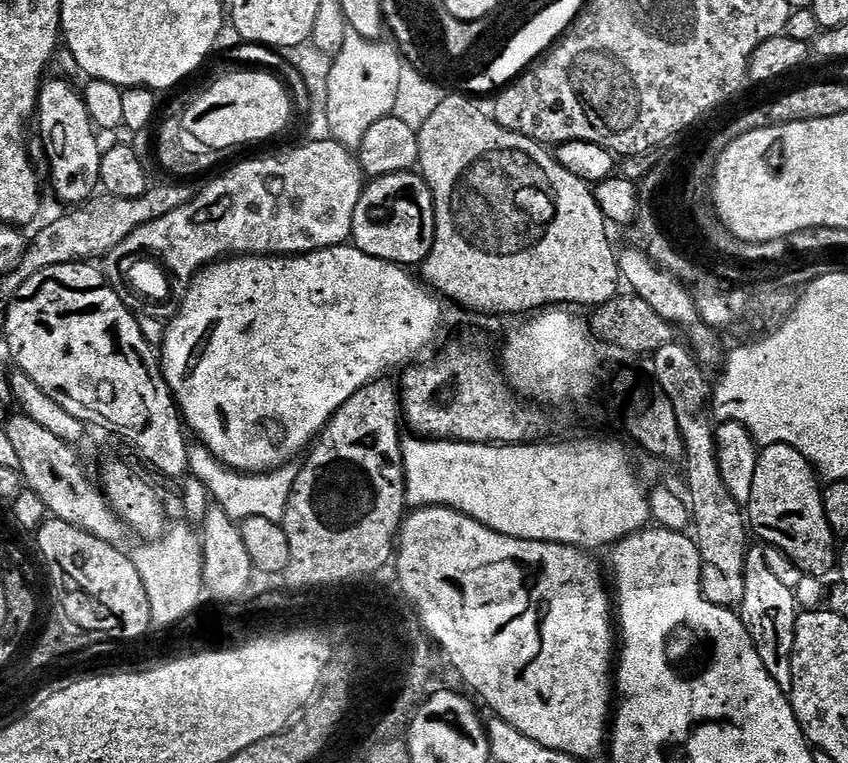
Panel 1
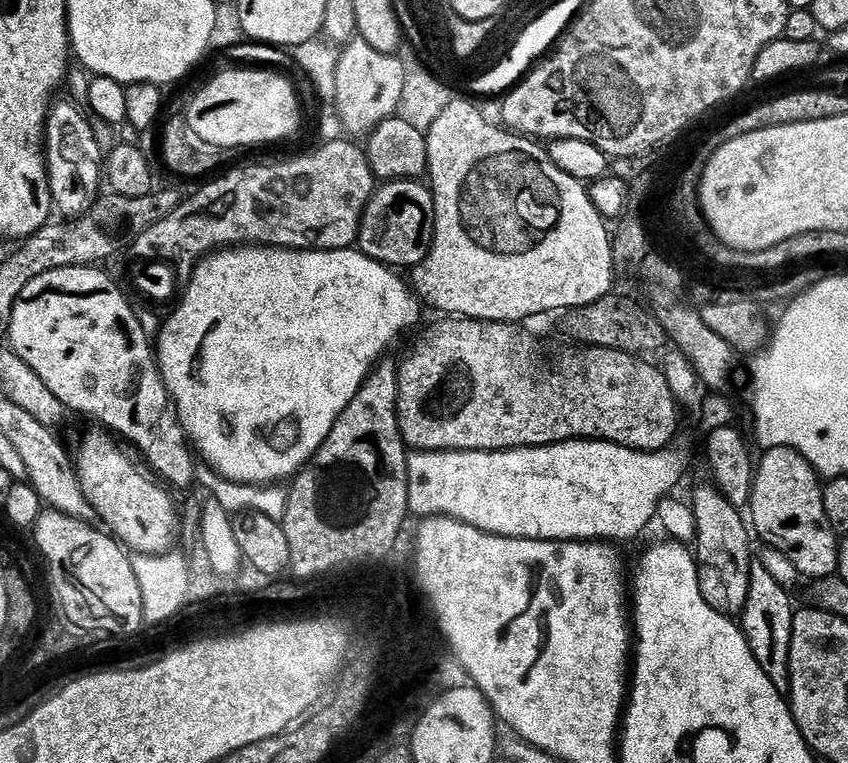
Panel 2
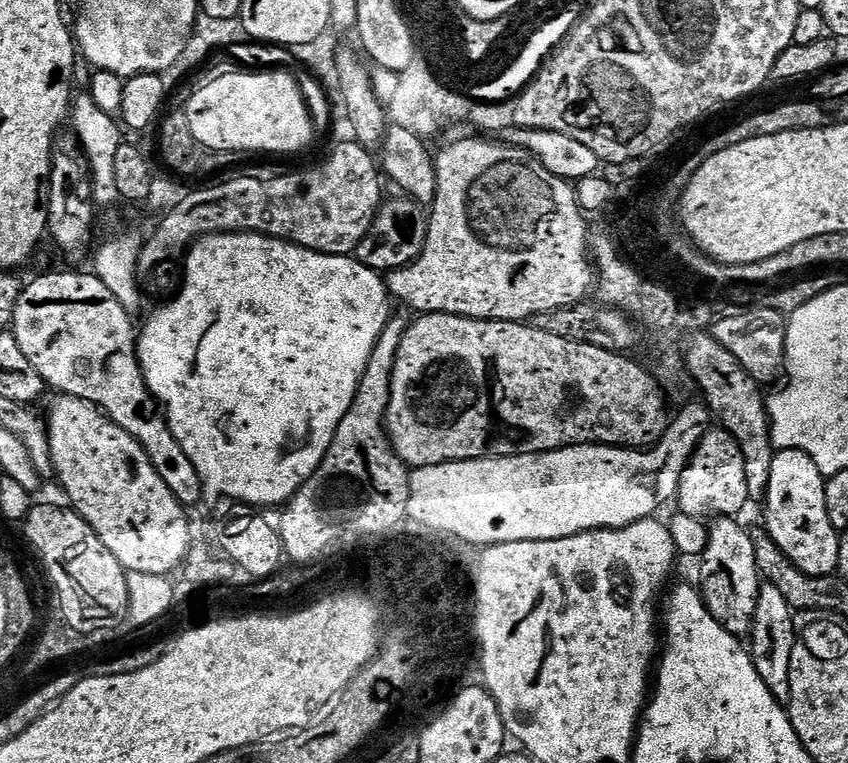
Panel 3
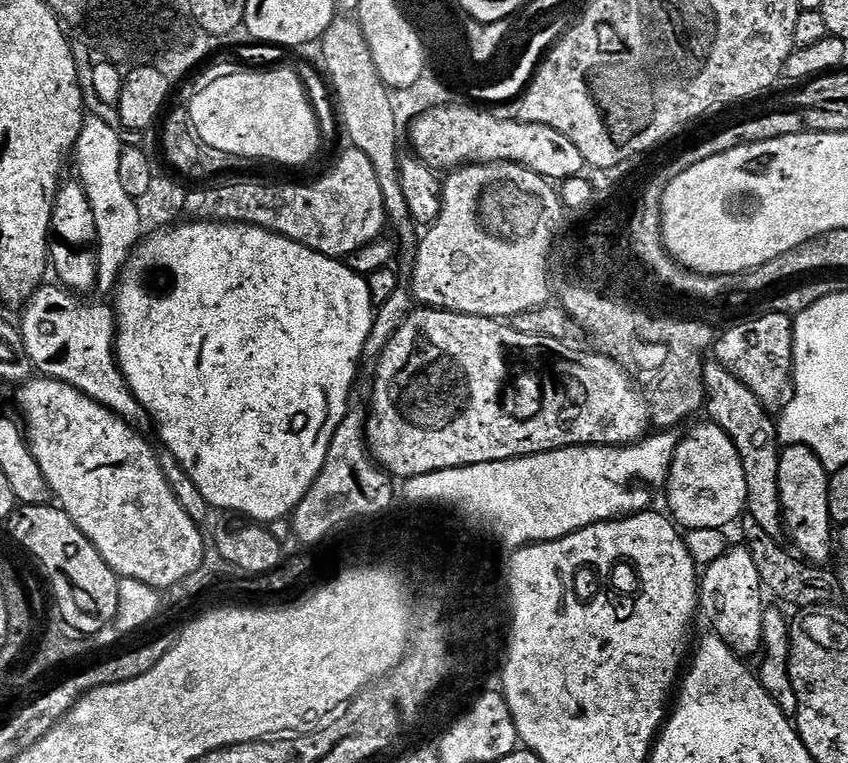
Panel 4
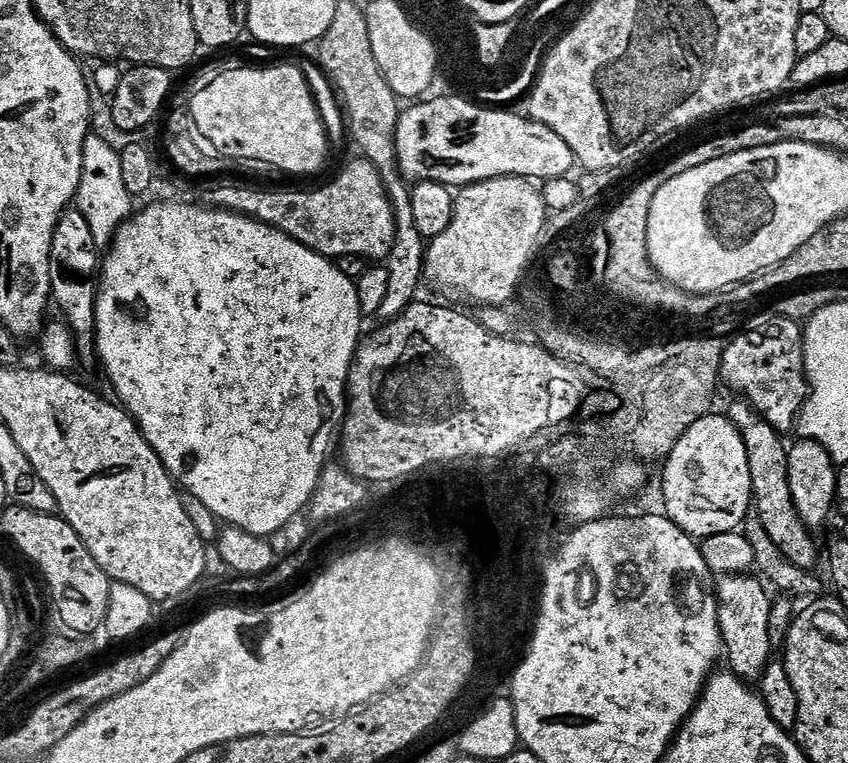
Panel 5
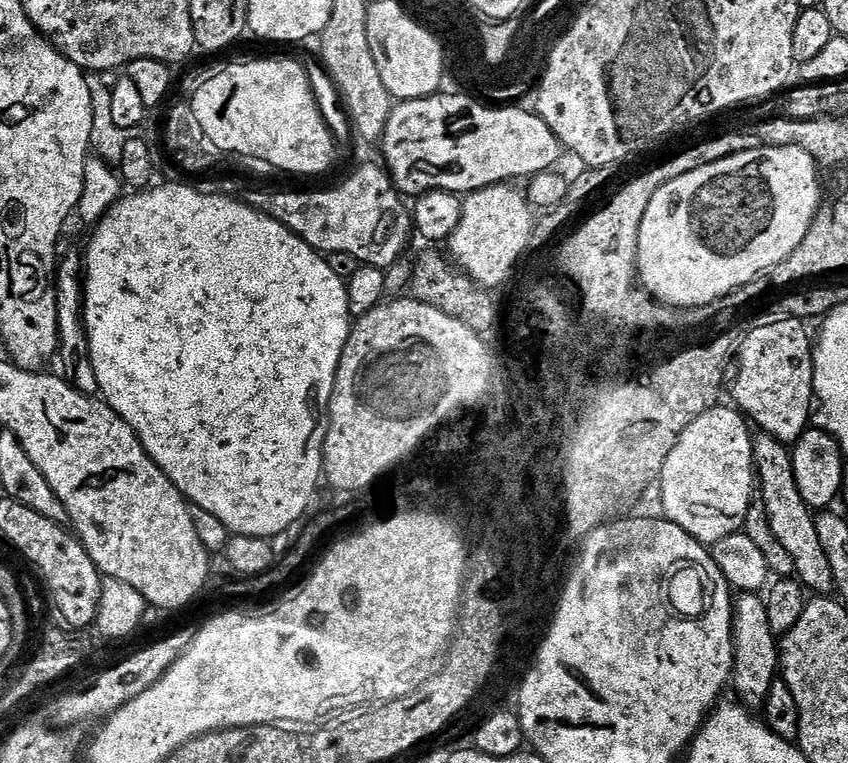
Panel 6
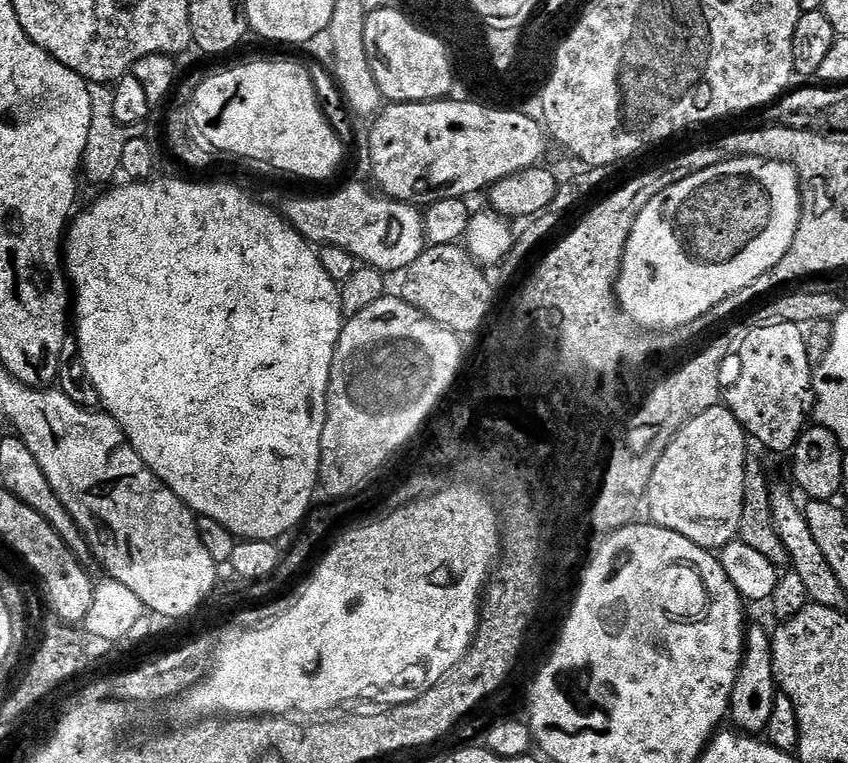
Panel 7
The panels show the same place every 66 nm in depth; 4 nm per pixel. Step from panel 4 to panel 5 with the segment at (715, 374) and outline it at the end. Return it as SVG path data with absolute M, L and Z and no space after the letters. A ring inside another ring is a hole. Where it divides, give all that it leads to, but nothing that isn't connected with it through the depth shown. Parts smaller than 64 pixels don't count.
M743 398L733 399L733 404L726 409L728 421L742 436L742 446L746 446L746 458L750 464L750 482L752 483L752 502L755 519L762 522L766 534L770 534L770 542L782 550L782 554L794 566L804 572L812 572L815 564L822 560L822 552L816 549L811 540L809 529L805 528L796 515L792 505L792 495L788 485L788 448L784 444L785 437L774 430L768 422L748 405Z

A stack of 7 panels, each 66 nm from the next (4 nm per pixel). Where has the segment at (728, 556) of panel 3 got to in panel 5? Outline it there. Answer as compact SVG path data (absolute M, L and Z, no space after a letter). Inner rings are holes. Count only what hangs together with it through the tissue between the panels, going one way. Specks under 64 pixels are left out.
M752 574L721 576L714 584L722 652L726 660L728 656L727 667L730 671L745 682L759 681L768 664L774 660L774 654L772 654L772 600L768 597L767 590L769 591Z

